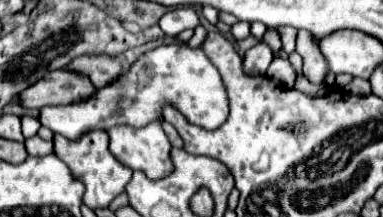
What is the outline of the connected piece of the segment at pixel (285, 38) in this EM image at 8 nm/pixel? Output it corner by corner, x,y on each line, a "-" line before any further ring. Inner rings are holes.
284,26
284,28
278,28
280,30
280,36
282,36
282,48
290,54
294,50
294,44
296,44
296,28
290,28
290,26

